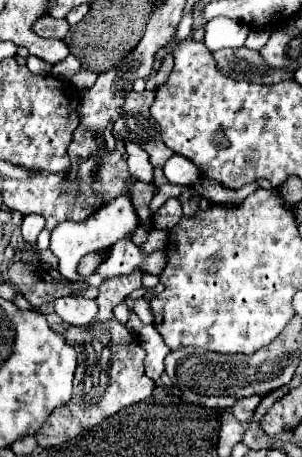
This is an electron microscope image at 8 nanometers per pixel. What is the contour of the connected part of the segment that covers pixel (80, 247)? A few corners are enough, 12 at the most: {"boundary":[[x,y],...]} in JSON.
{"boundary":[[129,192],[85,222],[51,232],[61,274],[84,282],[77,270],[89,252],[131,238],[139,216]]}

